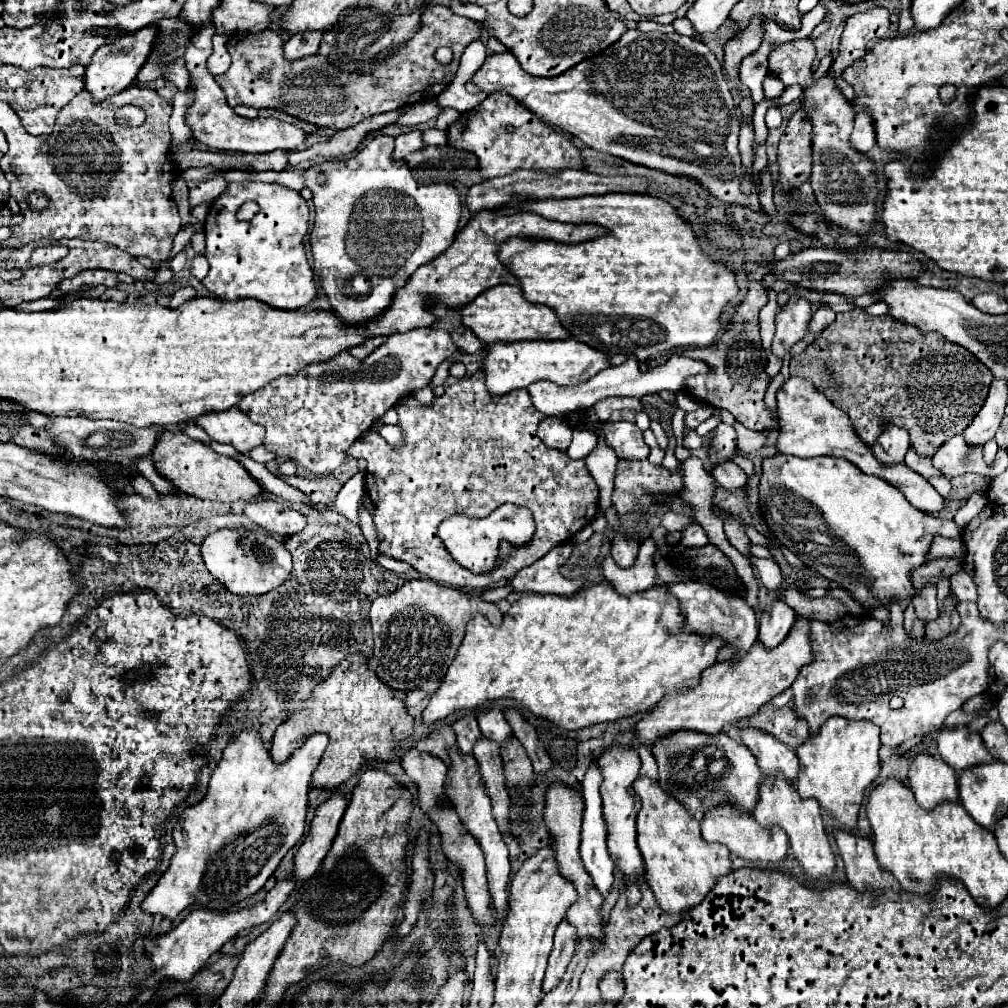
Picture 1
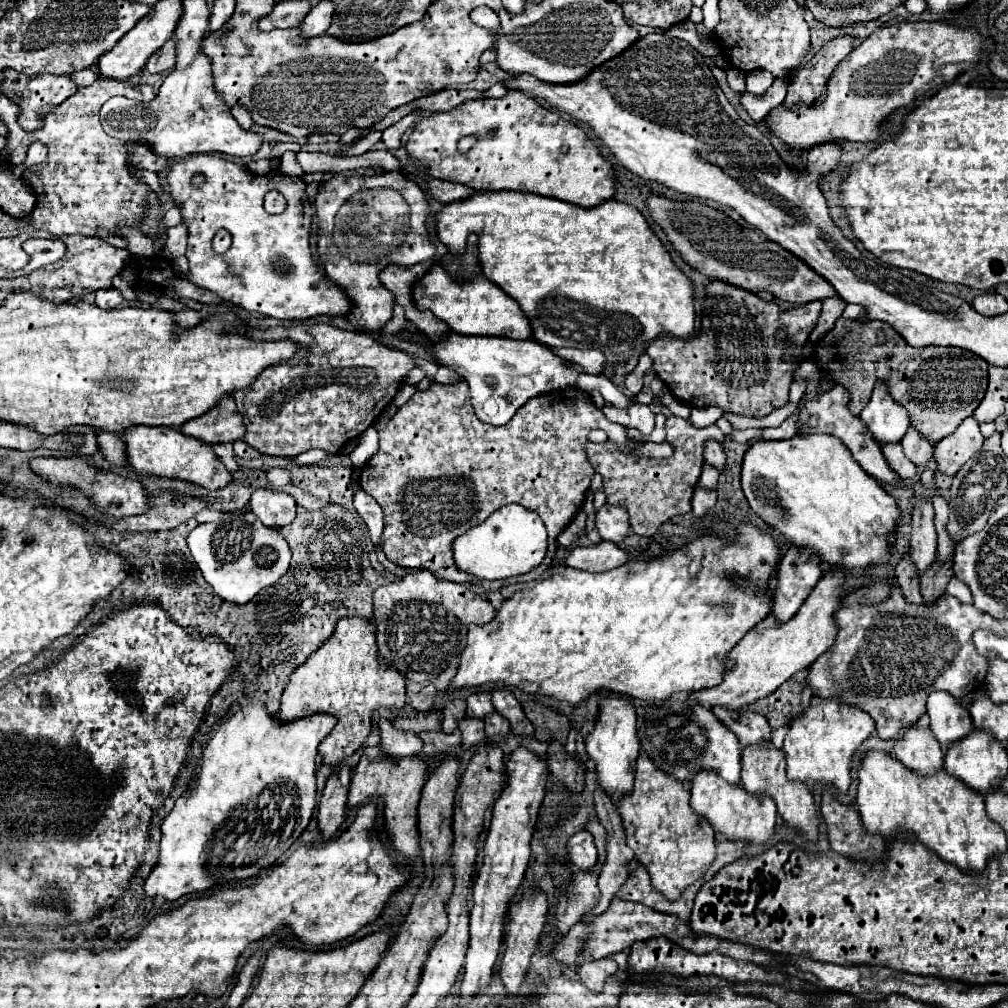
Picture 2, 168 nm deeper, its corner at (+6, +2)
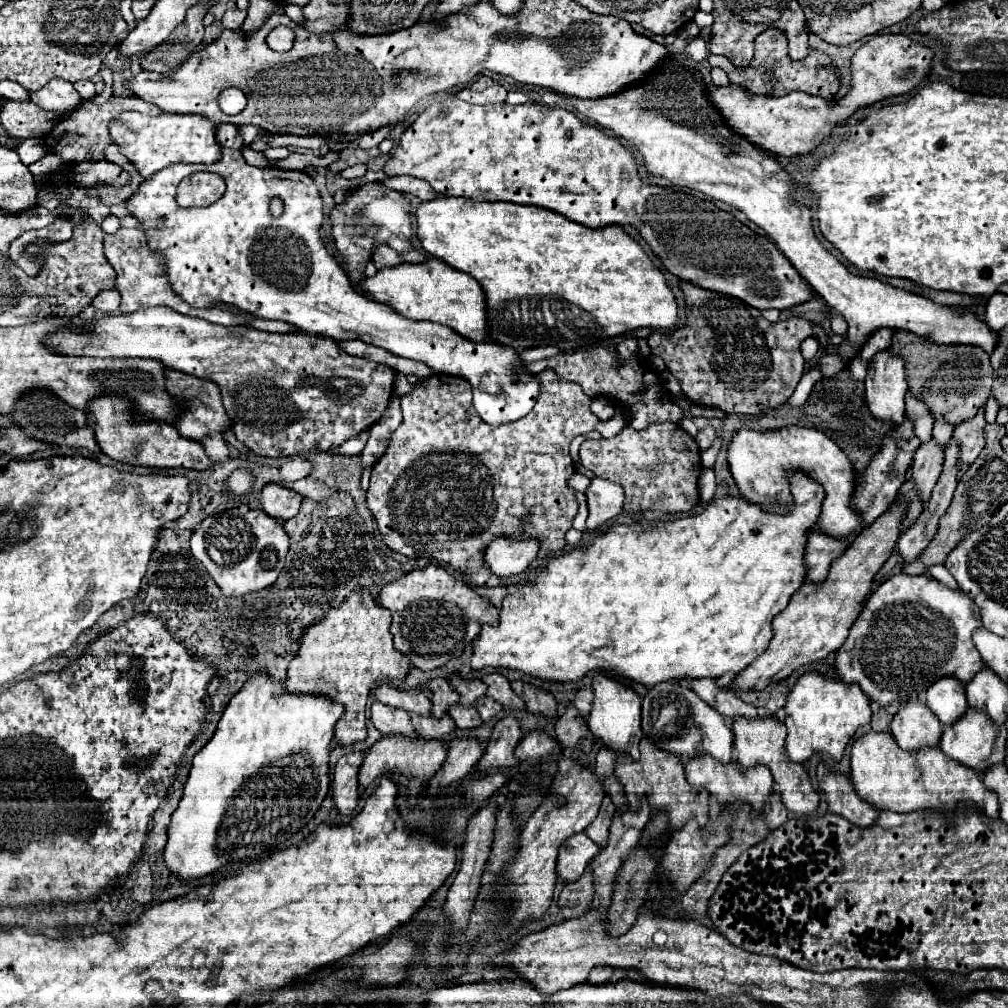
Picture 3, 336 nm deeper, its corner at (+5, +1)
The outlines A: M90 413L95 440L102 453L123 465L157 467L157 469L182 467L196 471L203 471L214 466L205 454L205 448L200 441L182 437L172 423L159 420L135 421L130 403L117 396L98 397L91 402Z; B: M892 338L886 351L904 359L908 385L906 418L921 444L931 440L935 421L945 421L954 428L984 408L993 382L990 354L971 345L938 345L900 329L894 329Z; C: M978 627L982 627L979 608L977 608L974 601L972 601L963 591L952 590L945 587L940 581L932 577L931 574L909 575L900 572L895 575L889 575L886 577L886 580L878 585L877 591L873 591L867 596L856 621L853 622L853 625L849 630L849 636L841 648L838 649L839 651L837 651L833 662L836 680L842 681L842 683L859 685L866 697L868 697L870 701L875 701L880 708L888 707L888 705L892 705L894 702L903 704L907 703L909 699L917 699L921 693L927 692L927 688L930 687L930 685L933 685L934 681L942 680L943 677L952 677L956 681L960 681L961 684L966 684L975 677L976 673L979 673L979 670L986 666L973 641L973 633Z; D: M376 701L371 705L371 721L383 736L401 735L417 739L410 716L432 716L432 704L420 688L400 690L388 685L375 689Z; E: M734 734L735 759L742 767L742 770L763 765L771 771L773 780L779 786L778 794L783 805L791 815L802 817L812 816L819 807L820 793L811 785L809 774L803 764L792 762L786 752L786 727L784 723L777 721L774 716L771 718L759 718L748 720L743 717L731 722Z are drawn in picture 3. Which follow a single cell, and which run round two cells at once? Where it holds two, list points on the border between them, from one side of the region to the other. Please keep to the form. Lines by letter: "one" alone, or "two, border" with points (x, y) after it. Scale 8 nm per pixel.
A: one
B: two, border (908, 392), (924, 405), (933, 422)
C: one
D: two, border (377, 700), (395, 708), (402, 708), (410, 715)
E: one

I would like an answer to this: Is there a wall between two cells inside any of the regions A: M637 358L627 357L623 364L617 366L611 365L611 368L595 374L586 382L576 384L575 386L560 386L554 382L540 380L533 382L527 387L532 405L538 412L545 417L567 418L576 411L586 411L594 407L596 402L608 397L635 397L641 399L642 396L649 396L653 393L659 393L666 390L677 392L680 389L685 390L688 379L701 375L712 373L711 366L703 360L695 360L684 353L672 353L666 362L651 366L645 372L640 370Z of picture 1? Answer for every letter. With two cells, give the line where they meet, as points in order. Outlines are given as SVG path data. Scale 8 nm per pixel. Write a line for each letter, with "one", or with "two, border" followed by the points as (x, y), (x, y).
A: one

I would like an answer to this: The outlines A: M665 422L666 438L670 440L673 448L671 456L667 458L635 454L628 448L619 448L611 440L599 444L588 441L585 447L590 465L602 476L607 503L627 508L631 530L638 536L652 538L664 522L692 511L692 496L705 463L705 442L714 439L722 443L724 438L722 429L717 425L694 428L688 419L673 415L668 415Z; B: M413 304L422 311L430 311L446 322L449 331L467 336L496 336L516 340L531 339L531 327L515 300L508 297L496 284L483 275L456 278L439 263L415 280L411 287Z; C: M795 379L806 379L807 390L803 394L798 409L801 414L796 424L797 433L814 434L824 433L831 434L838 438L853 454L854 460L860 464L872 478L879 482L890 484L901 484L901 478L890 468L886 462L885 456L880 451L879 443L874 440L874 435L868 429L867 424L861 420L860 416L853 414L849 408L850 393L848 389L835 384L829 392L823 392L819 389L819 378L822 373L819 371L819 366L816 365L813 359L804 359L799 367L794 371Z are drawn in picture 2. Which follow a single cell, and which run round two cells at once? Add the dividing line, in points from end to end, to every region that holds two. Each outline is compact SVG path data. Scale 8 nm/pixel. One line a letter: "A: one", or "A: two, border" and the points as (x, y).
A: one
B: one
C: one

